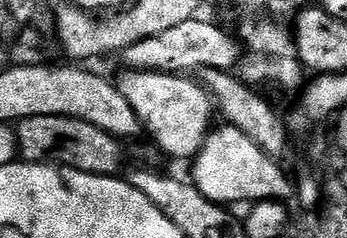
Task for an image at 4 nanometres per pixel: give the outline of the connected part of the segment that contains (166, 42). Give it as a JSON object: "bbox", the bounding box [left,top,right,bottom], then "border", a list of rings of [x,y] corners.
{"bbox":[118,17,242,75],"border":[[[203,17],[182,21],[182,25],[174,25],[174,29],[166,29],[166,33],[158,33],[158,37],[146,37],[146,41],[138,41],[130,45],[118,55],[118,59],[125,63],[123,65],[125,68],[133,71],[162,71],[165,75],[198,73],[205,67],[232,71],[241,58],[242,47],[237,36],[235,39],[234,36],[227,35],[218,24],[207,23]]]}

